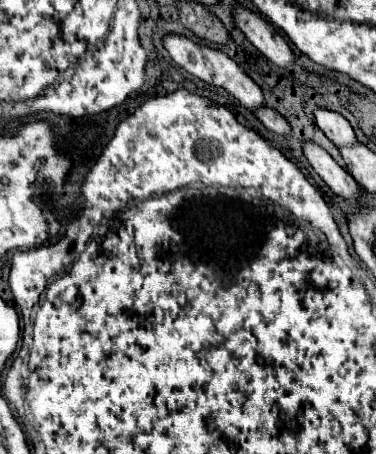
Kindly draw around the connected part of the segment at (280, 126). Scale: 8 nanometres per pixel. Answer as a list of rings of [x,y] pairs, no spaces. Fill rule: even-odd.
[[[268,106],[258,108],[258,110],[256,110],[256,118],[258,118],[268,130],[272,130],[272,132],[276,132],[276,134],[290,134],[290,124],[288,124],[276,110],[272,110],[272,108],[268,108]]]

